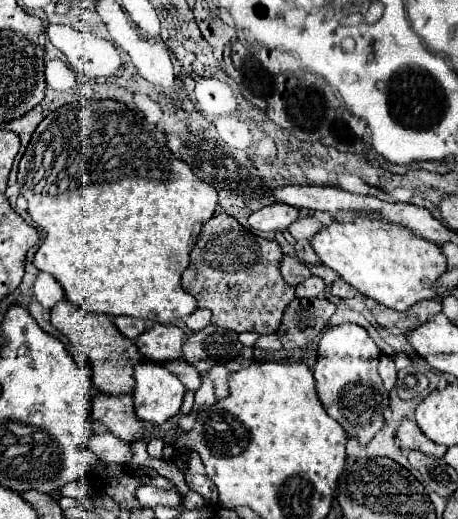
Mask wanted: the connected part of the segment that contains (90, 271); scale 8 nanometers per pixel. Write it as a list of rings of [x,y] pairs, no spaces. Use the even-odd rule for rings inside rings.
[[[87,100],[53,110],[39,122],[35,134],[31,136],[31,142],[27,144],[27,150],[19,162],[17,180],[21,184],[21,196],[25,196],[29,202],[29,216],[33,218],[35,226],[45,232],[45,238],[33,256],[33,264],[37,270],[49,272],[63,286],[67,300],[71,300],[75,306],[87,312],[101,312],[109,316],[135,316],[161,324],[171,324],[177,318],[185,318],[197,308],[195,298],[181,288],[181,274],[189,266],[189,254],[195,248],[201,226],[215,212],[217,192],[207,182],[197,178],[195,172],[183,160],[175,158],[175,154],[167,146],[165,134],[155,124],[149,124],[141,112],[127,108],[123,102],[87,102]]]

